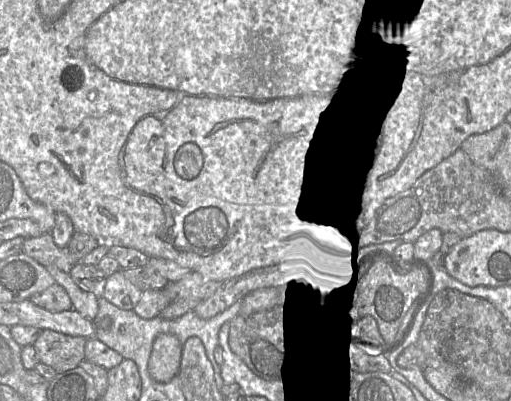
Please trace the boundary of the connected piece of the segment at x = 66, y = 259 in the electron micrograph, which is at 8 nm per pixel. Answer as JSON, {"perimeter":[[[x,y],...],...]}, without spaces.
{"perimeter":[[[51,233],[26,238],[23,242],[22,252],[44,266],[56,266],[68,273],[77,262],[67,247],[59,247],[54,242]]]}

